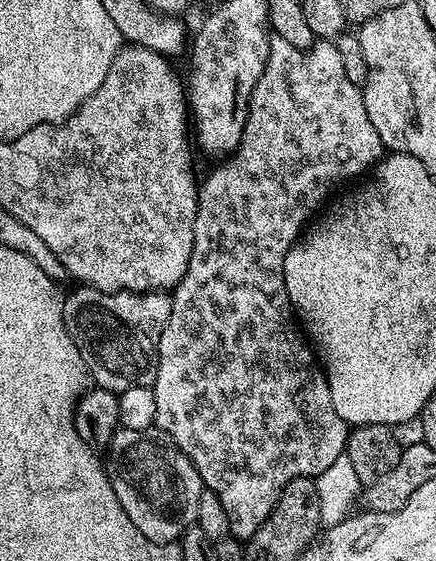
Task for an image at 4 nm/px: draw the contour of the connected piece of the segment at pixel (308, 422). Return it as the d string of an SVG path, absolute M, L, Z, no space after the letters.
M272 37L265 72L261 72L261 80L257 80L253 88L253 96L247 105L247 119L245 128L241 132L239 147L224 161L227 162L224 166L217 167L207 179L202 179L193 228L193 252L189 256L189 268L185 268L185 276L170 295L171 315L159 337L159 363L153 387L157 396L155 426L173 440L175 447L197 468L204 487L212 490L217 500L221 500L221 505L225 508L225 516L229 516L232 538L240 540L252 538L257 528L265 524L281 492L290 482L298 478L315 478L321 472L325 472L325 468L329 468L329 464L333 464L337 456L341 456L346 451L349 427L341 420L341 416L337 416L333 408L333 400L329 396L327 376L317 365L316 355L305 341L293 317L293 305L285 292L283 265L289 248L300 237L304 227L316 217L315 209L342 182L347 182L358 174L366 175L384 157L384 154L385 147L381 136L377 136L377 128L373 128L373 123L369 120L369 112L365 112L363 91L353 84L353 80L349 80L349 76L345 76L345 68L341 64L341 56L337 52L334 41L319 40L308 50L302 50L295 48L286 40Z

